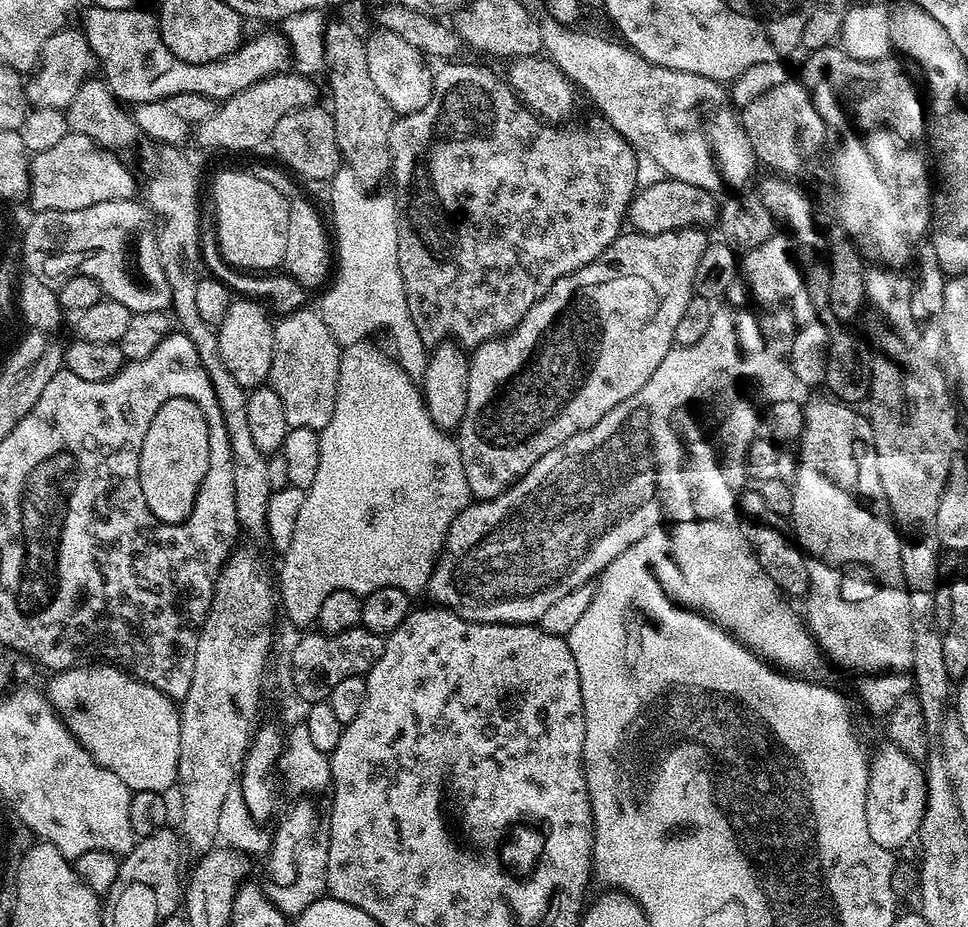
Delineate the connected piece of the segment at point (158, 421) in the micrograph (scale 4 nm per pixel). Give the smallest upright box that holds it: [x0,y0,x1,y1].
[139,405,209,522]

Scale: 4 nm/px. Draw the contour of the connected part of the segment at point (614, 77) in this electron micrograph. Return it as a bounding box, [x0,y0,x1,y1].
[539,14,758,190]

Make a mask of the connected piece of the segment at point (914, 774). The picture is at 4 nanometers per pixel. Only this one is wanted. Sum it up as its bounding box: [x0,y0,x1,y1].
[866,742,926,850]

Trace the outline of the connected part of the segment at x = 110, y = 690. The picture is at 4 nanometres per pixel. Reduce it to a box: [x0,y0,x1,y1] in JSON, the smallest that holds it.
[46,662,180,793]

